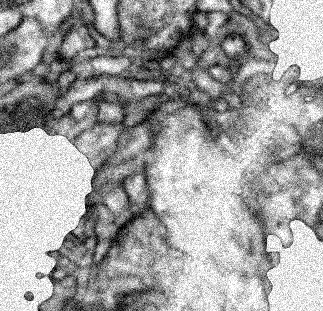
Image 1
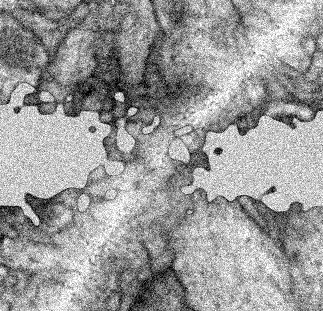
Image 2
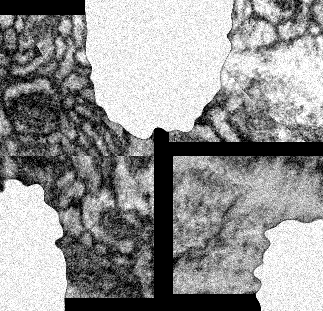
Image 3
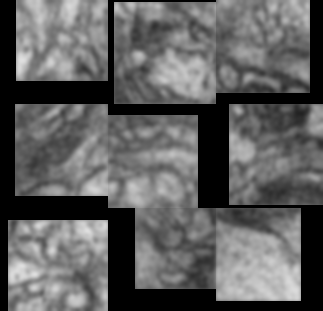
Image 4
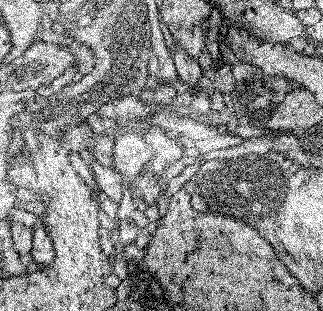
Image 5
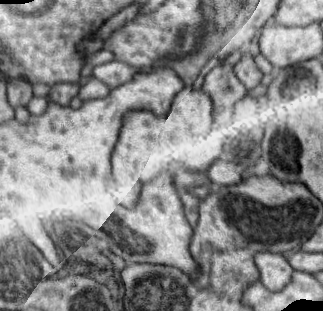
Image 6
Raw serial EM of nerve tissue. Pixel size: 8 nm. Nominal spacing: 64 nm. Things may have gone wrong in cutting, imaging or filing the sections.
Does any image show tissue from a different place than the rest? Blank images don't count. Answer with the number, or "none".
6

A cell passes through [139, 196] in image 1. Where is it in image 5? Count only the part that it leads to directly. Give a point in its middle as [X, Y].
[111, 184]

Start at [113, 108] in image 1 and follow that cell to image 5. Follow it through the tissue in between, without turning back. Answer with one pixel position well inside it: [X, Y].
[102, 154]

